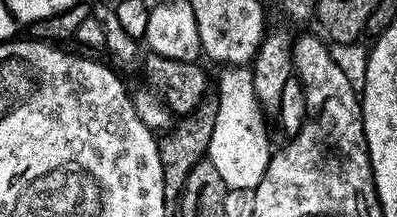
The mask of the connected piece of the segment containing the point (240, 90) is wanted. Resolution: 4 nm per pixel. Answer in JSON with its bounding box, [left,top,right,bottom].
[208,68,272,190]

